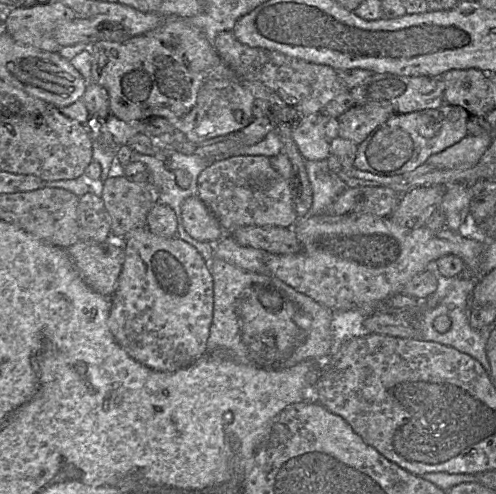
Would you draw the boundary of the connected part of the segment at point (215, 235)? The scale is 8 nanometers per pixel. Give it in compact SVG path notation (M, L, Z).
M197 195L183 202L181 213L184 229L191 238L215 244L225 235L216 217Z

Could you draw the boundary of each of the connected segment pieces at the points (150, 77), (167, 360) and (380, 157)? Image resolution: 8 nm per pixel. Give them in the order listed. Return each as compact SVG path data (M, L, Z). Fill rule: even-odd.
M164 16L163 22L157 28L139 36L131 37L125 41L100 40L87 47L91 55L91 79L104 88L109 96L109 112L111 116L124 122L146 121L149 118L166 119L167 121L176 121L185 116L194 107L198 94L202 86L212 79L241 80L219 57L211 42L204 33L193 24L187 21L187 18L179 16Z
M147 227L131 230L120 241L125 253L125 260L116 290L111 298L111 310L108 317L108 327L115 341L132 359L154 371L174 372L192 365L207 353L207 341L213 317L213 278L206 266L206 262L190 244L177 238L158 236L152 233Z
M443 104L430 110L394 114L357 145L353 167L378 176L394 176L410 172L426 163L434 154L458 143L468 135L469 113L462 107Z

